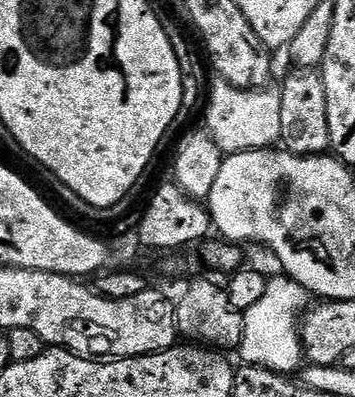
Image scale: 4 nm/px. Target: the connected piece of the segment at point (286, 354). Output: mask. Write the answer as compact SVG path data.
M287 275L271 276L264 287L264 296L242 314L244 335L240 346L242 361L259 365L273 373L294 375L303 368L304 354L300 336L300 318L304 313L303 287Z

